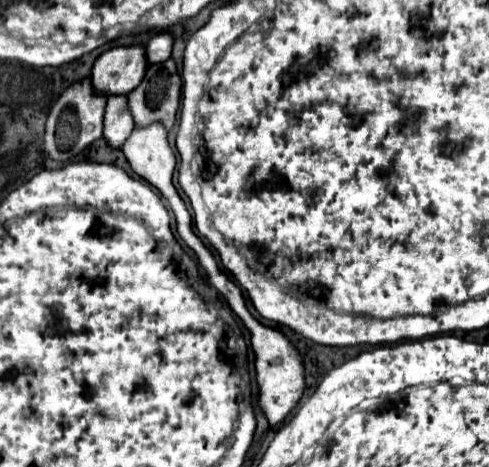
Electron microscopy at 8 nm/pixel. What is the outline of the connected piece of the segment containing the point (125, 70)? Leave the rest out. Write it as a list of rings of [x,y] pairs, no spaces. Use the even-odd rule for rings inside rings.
[[[145,45],[113,47],[97,57],[91,81],[99,93],[127,95],[141,83],[147,69]]]

